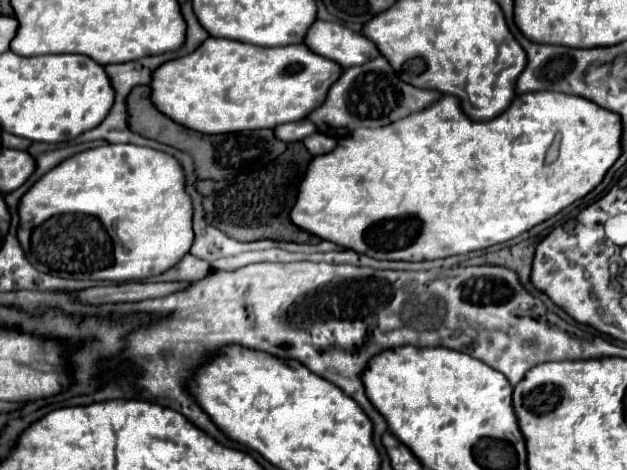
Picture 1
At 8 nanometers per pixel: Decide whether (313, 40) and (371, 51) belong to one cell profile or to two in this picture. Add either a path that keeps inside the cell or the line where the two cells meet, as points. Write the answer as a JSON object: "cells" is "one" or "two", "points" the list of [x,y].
{"cells":"one","points":[[345,56],[364,47]]}

